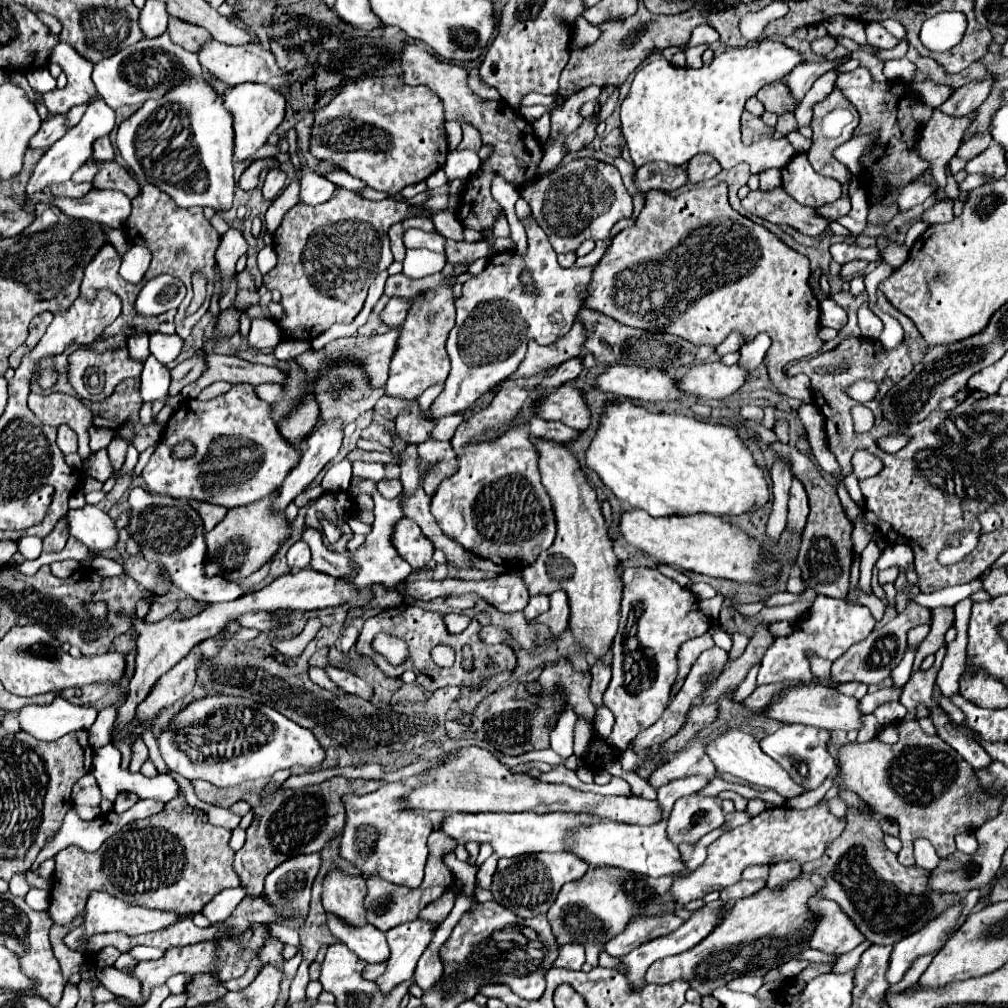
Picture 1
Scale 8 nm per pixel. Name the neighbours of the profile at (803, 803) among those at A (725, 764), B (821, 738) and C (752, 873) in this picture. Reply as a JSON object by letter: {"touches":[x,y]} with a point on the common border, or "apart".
{"A":{"touches":[797,796]},"B":{"touches":[821,783]},"C":"apart"}

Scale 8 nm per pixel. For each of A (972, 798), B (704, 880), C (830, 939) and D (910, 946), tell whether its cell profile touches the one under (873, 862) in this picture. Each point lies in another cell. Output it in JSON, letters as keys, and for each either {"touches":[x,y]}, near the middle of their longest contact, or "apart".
{"A":{"touches":[903,864]},"B":{"touches":[834,839]},"C":{"touches":[846,915]},"D":{"touches":[927,922]}}

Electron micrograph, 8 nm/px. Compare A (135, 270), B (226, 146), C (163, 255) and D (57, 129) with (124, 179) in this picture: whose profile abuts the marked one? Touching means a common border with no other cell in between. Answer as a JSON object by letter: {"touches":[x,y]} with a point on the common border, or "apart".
{"A":"apart","B":{"touches":[135,177]},"C":{"touches":[139,194]},"D":"apart"}

